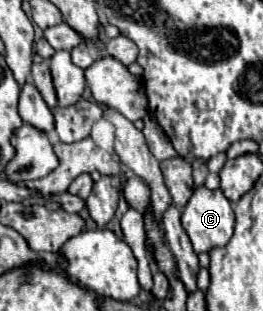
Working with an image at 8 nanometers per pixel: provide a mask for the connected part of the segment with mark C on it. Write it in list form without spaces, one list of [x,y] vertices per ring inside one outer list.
[[[205,185],[197,187],[183,211],[181,221],[197,253],[223,247],[233,237],[235,215],[221,189],[209,191]]]

